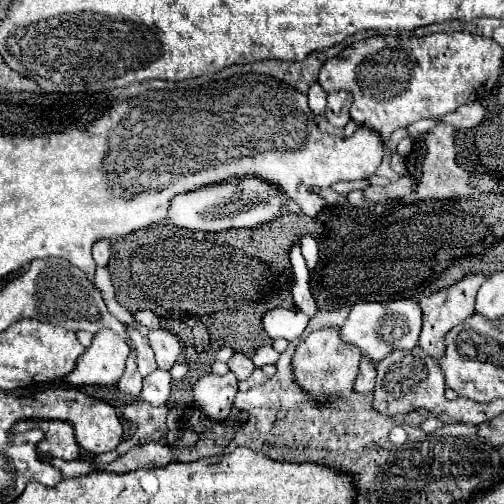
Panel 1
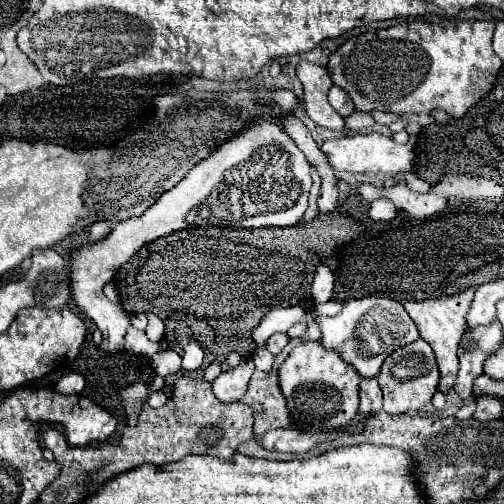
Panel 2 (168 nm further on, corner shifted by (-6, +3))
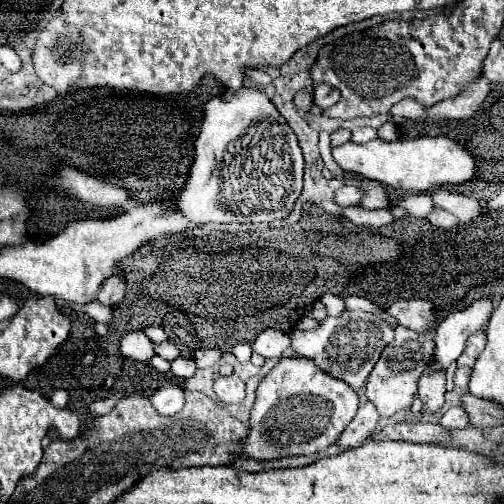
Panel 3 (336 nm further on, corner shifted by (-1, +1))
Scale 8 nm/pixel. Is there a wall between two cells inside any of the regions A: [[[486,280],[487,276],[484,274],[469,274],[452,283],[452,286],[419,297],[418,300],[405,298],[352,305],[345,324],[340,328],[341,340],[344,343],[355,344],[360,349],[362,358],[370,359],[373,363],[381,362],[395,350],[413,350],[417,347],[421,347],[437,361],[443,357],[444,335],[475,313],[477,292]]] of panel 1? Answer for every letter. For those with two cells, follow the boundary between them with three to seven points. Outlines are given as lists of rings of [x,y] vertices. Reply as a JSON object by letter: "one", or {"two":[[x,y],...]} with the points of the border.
{"A":{"two":[[418,300],[422,314],[422,324],[418,339],[419,346]]}}

